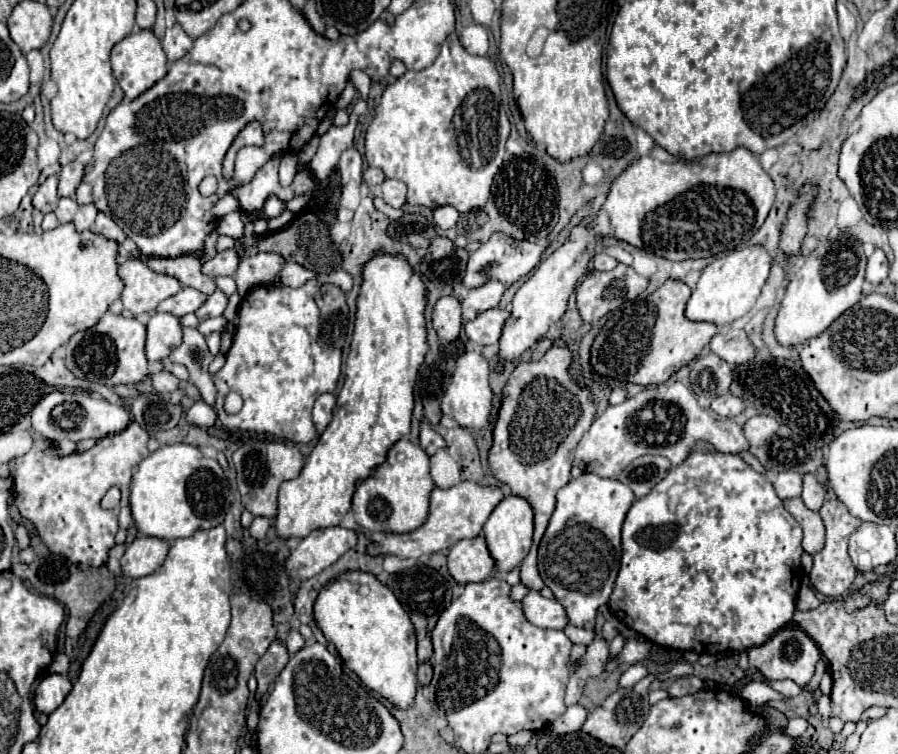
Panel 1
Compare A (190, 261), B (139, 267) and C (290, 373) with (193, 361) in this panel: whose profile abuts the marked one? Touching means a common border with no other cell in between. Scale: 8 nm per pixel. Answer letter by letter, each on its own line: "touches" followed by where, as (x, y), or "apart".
A: apart
B: apart
C: touches (216, 389)

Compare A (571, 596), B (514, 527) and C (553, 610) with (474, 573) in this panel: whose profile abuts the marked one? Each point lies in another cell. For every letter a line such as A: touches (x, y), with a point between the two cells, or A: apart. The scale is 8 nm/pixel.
A: apart
B: touches (489, 552)
C: apart

